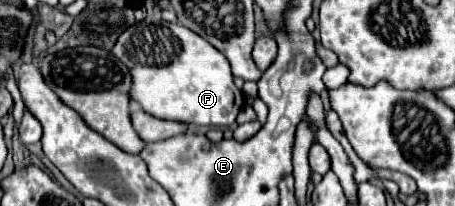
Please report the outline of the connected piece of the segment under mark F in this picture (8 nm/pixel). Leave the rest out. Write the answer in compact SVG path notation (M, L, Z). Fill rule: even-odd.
M145 19L123 31L113 53L131 67L133 91L131 97L149 115L159 119L183 121L191 125L231 127L237 113L245 105L243 91L235 87L227 57L211 43L179 23L161 19Z

